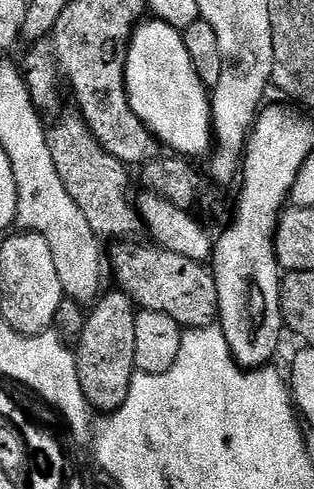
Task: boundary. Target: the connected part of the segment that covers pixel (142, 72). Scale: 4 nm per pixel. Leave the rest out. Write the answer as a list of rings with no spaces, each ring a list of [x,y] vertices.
[[[154,17],[140,22],[127,46],[127,64],[123,70],[127,100],[137,117],[151,130],[168,152],[183,157],[206,156],[213,147],[211,97],[209,88],[197,77],[189,49],[183,44],[180,28],[170,27]]]

